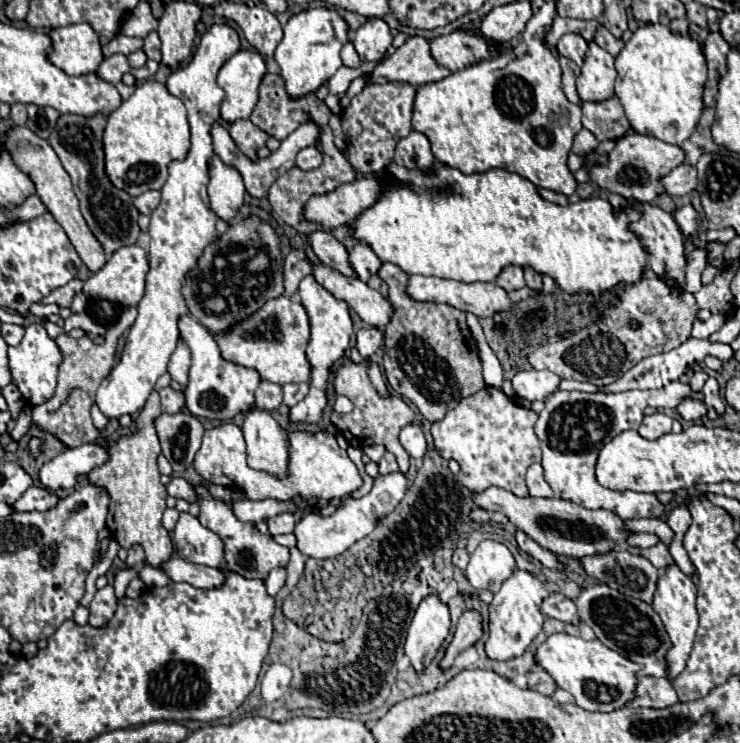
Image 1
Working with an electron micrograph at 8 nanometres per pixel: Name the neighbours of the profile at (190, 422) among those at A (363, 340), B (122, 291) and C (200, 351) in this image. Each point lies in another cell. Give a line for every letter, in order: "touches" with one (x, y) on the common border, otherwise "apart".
A: apart
B: apart
C: touches (191, 413)

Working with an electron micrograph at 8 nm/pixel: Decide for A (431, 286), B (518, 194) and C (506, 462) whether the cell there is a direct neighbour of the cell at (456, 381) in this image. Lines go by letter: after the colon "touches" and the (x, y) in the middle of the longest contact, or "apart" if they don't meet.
A: touches (431, 301)
B: touches (397, 266)
C: touches (457, 404)

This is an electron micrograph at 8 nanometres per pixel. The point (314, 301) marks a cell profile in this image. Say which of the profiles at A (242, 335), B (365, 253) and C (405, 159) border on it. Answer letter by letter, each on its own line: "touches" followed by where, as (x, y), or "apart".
A: touches (309, 338)
B: apart
C: apart

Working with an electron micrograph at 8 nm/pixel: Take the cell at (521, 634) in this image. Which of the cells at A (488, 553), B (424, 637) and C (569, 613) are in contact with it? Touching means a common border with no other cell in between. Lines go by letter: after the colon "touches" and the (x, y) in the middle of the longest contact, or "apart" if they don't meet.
A: touches (503, 582)
B: apart
C: touches (541, 605)

